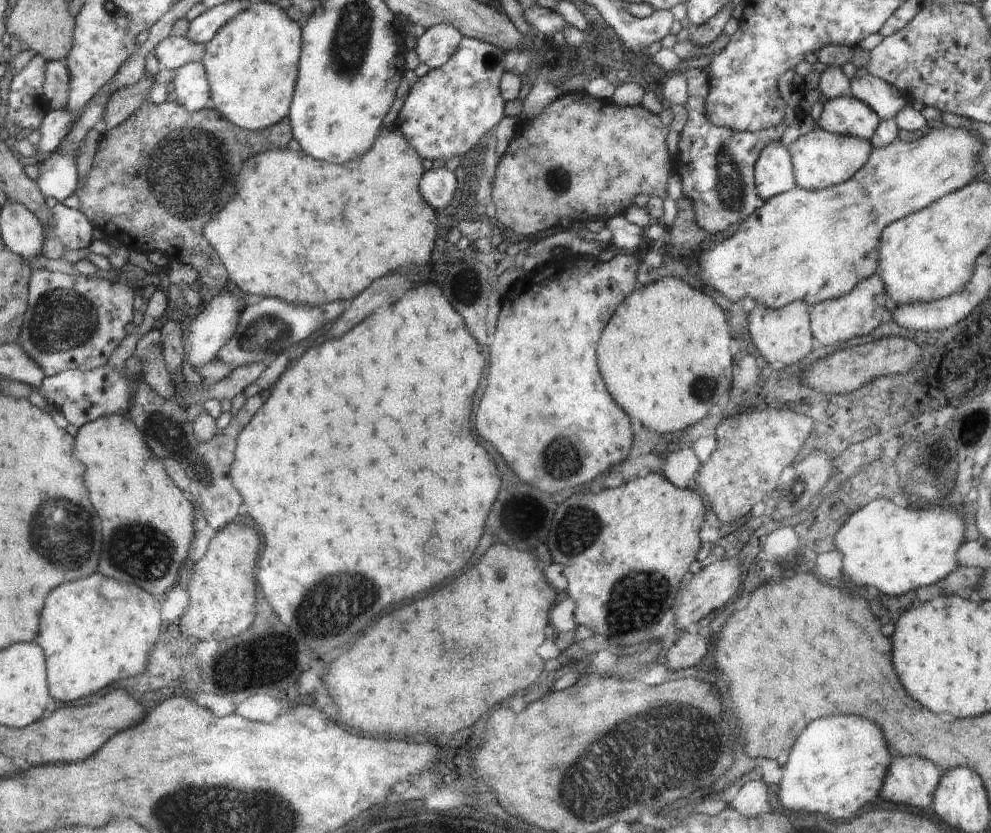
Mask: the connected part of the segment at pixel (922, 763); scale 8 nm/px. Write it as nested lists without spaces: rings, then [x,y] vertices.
[[[893,754],[879,794],[896,804],[930,810],[942,775],[941,768],[928,759]]]

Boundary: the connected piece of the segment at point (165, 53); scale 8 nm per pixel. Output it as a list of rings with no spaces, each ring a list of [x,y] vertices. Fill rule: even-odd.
[[[170,34],[153,48],[153,53],[161,68],[175,70],[184,63],[202,60],[205,45],[192,42],[186,36],[175,37]]]

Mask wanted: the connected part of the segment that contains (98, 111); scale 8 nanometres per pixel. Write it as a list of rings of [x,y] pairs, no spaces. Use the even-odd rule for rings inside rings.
[[[103,93],[102,95],[96,94],[96,98],[92,99],[88,104],[88,108],[77,118],[75,125],[71,128],[70,132],[63,138],[58,148],[46,157],[39,167],[39,177],[37,179],[38,188],[41,193],[48,198],[56,198],[59,203],[68,196],[74,194],[78,186],[78,175],[76,169],[77,151],[79,146],[85,139],[86,133],[90,128],[99,127],[103,122],[105,108],[107,107],[107,100],[110,93]]]

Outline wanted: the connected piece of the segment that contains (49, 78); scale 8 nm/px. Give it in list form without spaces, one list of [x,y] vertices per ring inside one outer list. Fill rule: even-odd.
[[[64,60],[46,61],[43,91],[49,100],[50,108],[61,109],[67,106],[70,84],[71,73]]]

